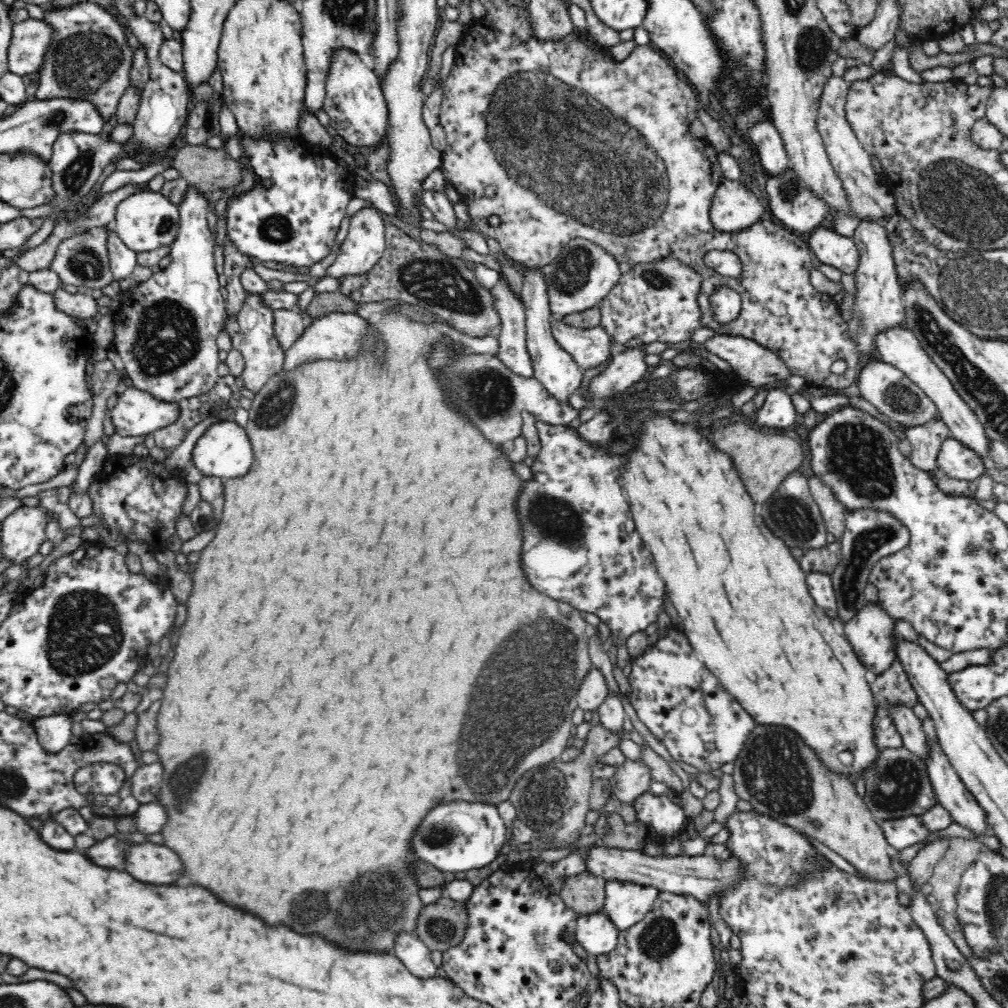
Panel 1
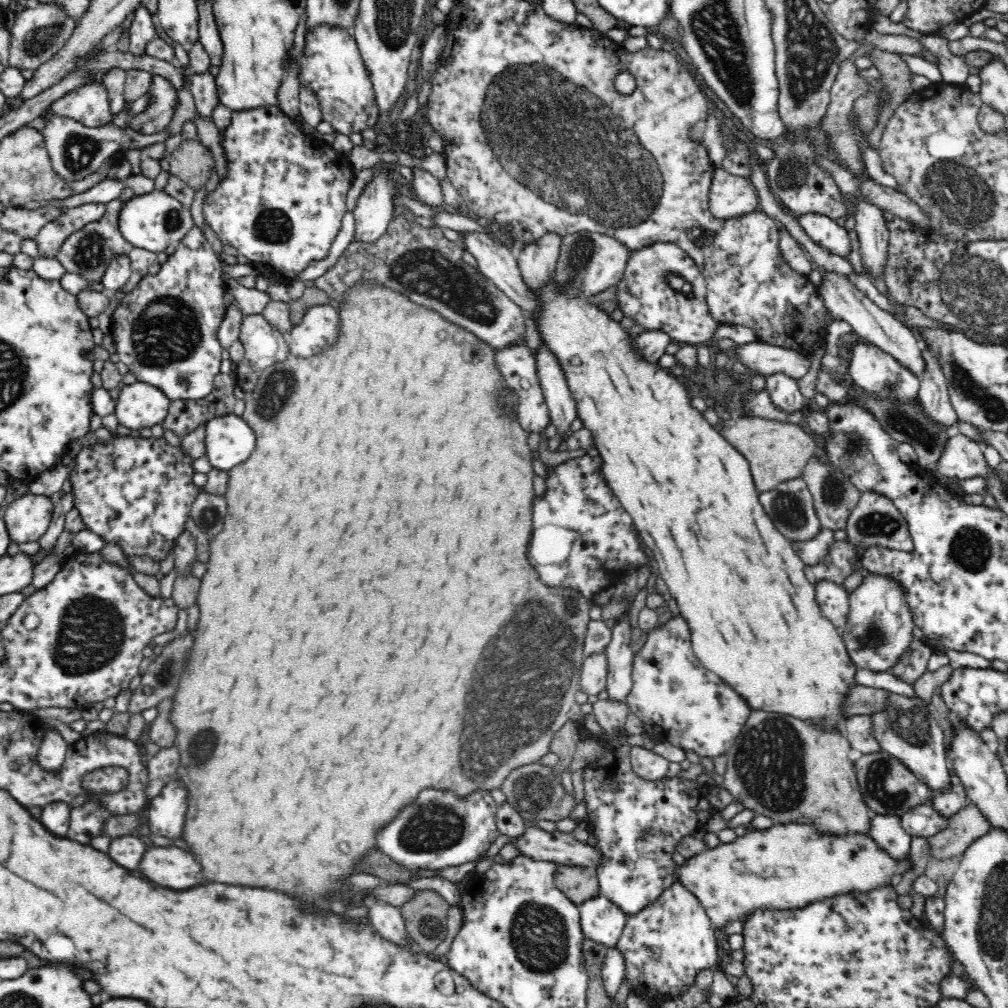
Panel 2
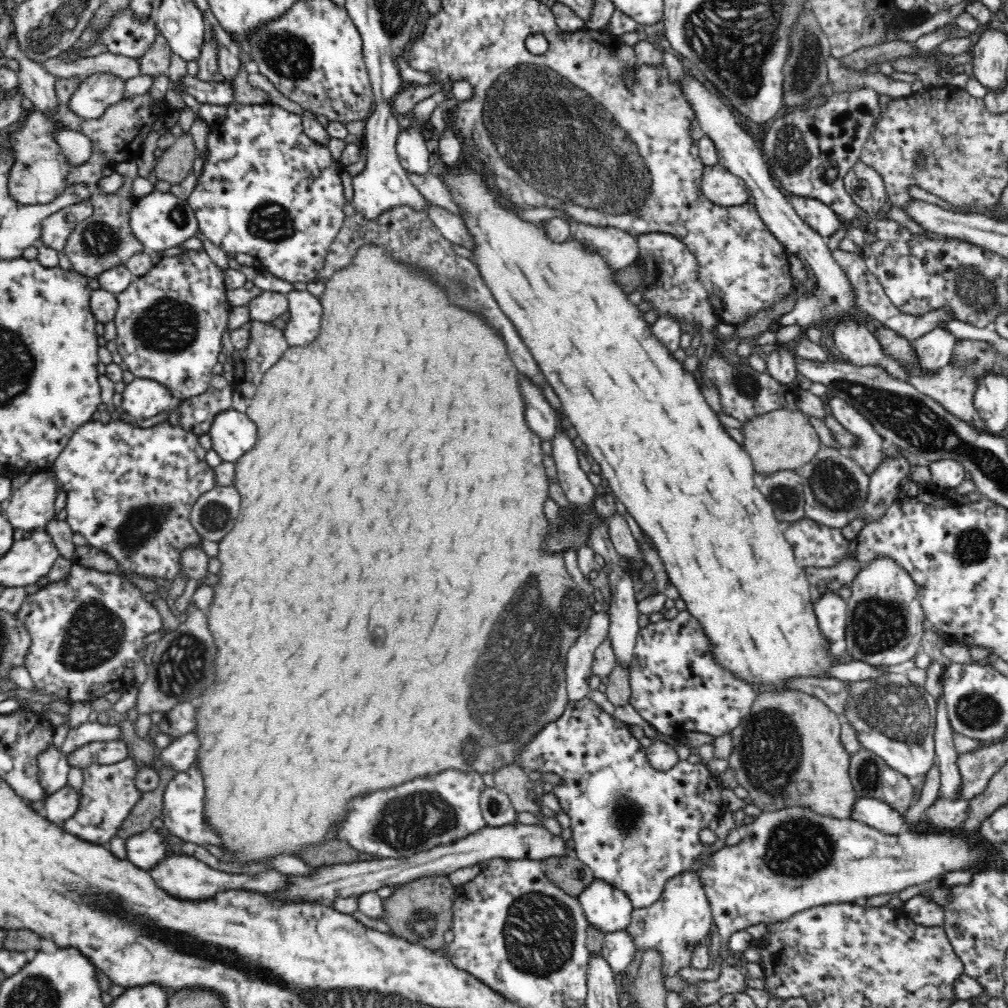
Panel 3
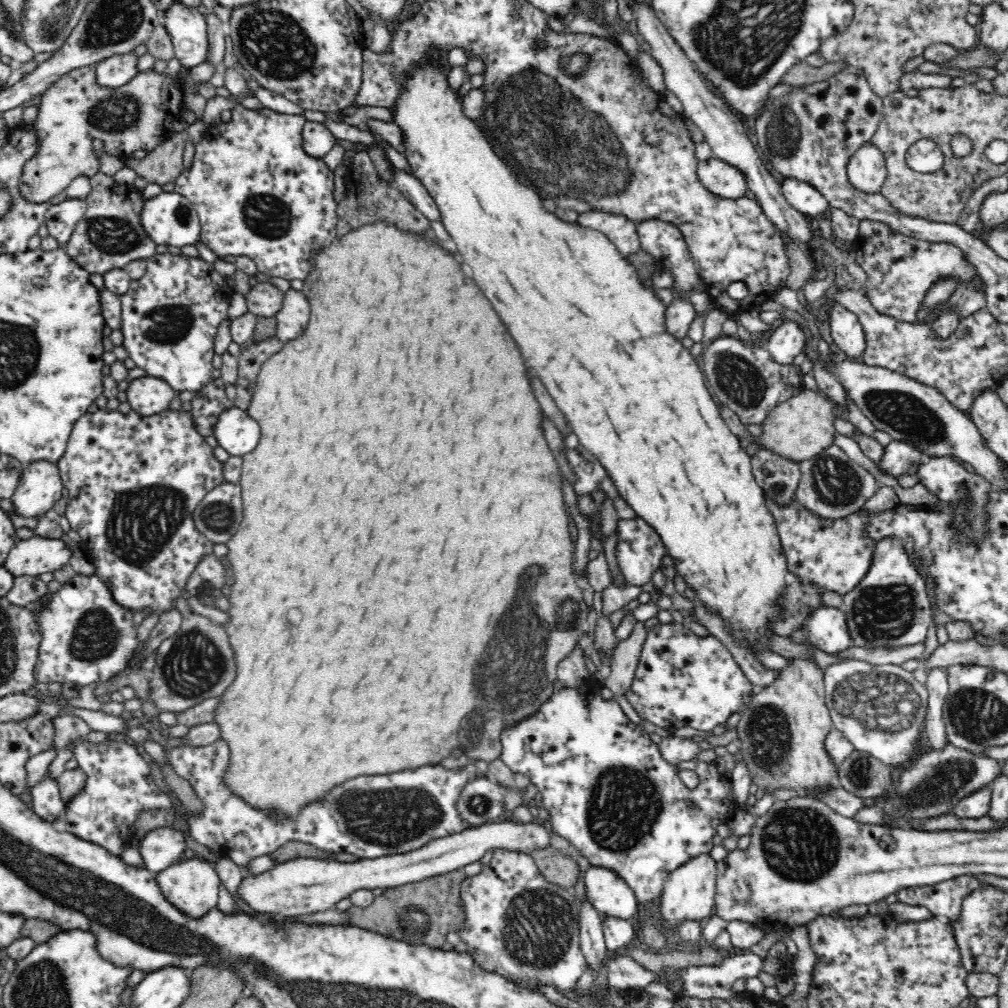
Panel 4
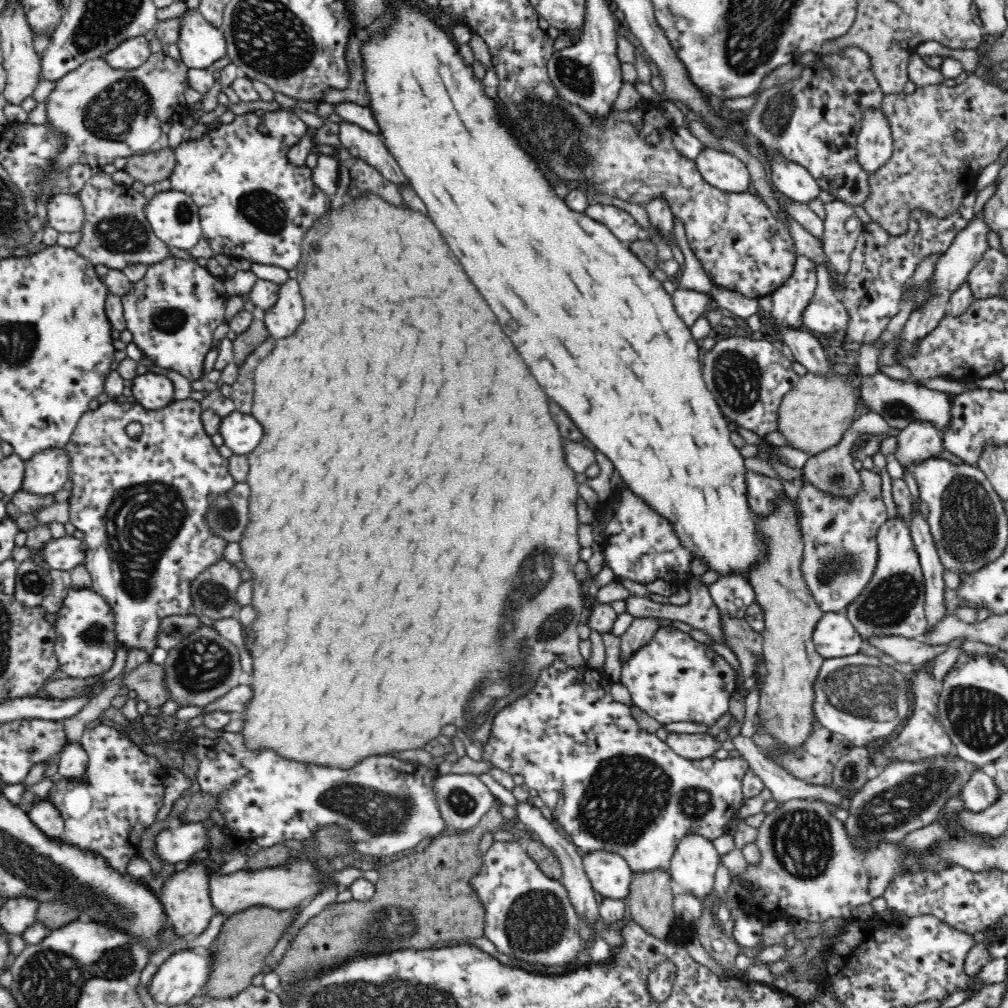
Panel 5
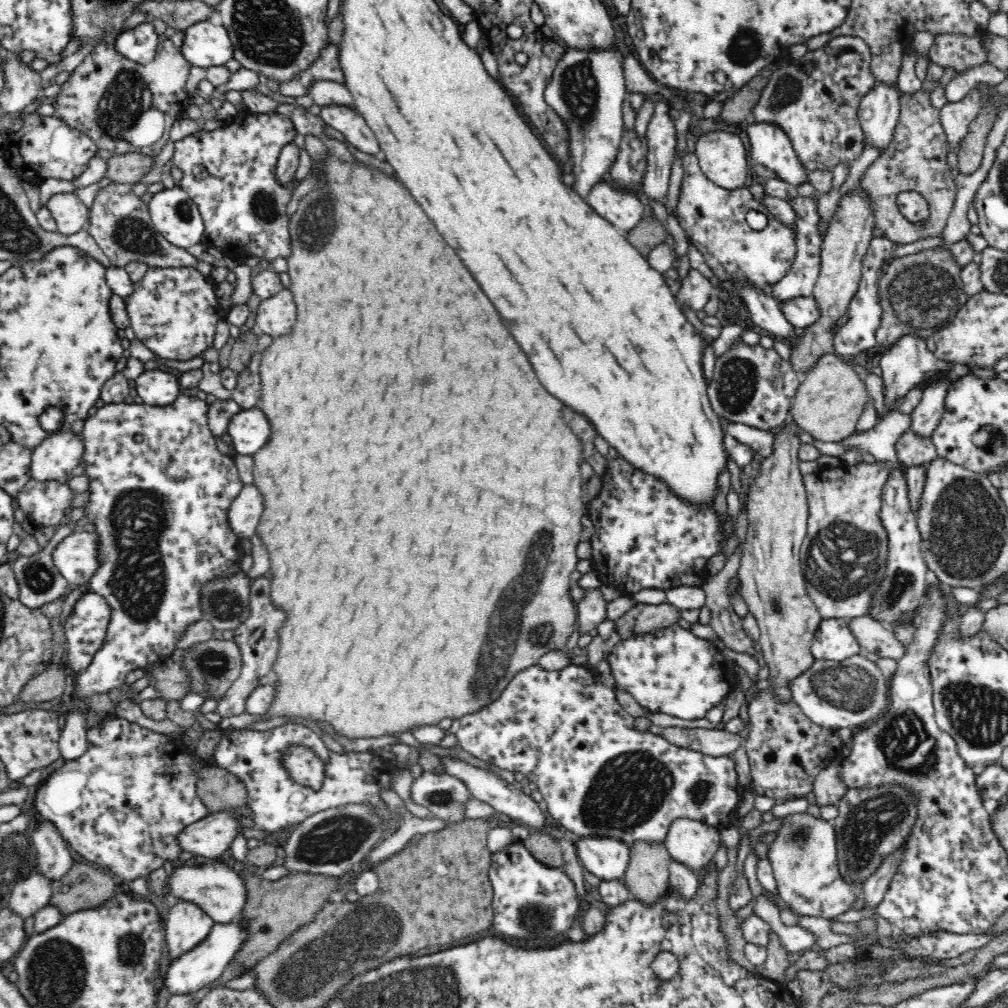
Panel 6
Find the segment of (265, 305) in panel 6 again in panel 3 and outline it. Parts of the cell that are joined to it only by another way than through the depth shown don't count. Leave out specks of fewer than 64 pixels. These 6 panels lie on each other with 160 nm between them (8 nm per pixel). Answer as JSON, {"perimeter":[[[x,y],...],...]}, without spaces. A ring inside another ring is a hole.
{"perimeter":[[[294,289],[285,294],[289,304],[288,321],[283,330],[290,347],[312,344],[320,332],[322,308],[320,298],[306,290]]]}

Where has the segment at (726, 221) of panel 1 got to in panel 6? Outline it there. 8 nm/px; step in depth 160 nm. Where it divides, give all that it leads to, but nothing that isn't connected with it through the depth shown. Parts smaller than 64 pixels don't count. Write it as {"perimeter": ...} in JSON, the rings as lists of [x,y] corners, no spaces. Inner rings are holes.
{"perimeter":[[[723,130],[709,132],[707,135],[702,135],[695,140],[695,149],[692,154],[696,155],[699,167],[702,173],[706,175],[706,178],[715,182],[719,187],[728,190],[744,187],[751,163],[748,163],[746,146],[744,146],[744,142],[738,135]]]}

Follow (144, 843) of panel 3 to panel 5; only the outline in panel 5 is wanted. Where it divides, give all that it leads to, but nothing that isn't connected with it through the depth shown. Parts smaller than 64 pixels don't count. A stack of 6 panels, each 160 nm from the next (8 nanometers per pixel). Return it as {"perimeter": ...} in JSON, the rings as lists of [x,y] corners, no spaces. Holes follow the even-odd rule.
{"perimeter":[[[201,822],[181,823],[177,828],[161,830],[155,836],[153,851],[161,864],[176,865],[204,850],[206,844],[209,844],[208,836]]]}

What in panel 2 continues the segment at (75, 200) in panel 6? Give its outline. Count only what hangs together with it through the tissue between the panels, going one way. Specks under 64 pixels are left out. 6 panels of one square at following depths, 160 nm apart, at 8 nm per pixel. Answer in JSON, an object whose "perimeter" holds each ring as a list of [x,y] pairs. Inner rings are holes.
{"perimeter":[[[90,202],[62,212],[52,222],[43,226],[35,236],[38,257],[56,258],[62,243],[73,233],[82,230],[86,224],[98,222],[106,216],[106,202]]]}

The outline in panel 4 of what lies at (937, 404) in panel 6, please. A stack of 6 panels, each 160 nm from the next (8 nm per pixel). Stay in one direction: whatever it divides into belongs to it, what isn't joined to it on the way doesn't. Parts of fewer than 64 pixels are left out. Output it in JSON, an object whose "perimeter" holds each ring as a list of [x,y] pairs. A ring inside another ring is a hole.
{"perimeter":[[[890,442],[885,448],[882,460],[877,464],[883,474],[898,480],[900,476],[908,474],[908,469],[914,463],[922,464],[928,457],[924,452],[916,450],[912,444],[904,442]]]}

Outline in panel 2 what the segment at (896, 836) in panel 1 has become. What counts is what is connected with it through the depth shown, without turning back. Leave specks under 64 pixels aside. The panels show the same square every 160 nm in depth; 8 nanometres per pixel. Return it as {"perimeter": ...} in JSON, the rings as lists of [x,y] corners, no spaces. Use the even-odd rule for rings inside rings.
{"perimeter":[[[931,804],[918,805],[900,817],[902,829],[913,837],[928,838],[946,828],[948,819],[942,817]]]}

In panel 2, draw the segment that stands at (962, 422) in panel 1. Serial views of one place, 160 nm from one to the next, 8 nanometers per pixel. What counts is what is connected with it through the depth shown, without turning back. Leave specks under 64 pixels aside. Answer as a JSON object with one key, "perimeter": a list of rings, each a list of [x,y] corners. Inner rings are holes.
{"perimeter":[[[823,271],[823,274],[825,278],[824,287],[819,288],[819,295],[822,297],[827,310],[829,310],[829,316],[836,320],[848,322],[863,342],[872,343],[872,345],[896,359],[902,367],[914,373],[918,379],[921,379],[926,370],[926,363],[923,357],[922,341],[915,329],[908,327],[897,316],[879,308],[860,290],[856,289],[846,279],[846,275],[828,271]]]}

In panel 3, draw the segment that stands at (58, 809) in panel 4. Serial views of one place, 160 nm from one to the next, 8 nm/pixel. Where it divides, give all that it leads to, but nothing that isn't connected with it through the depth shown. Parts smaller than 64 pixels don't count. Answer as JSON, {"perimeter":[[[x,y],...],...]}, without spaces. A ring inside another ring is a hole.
{"perimeter":[[[52,744],[44,752],[40,752],[36,760],[40,784],[48,794],[51,795],[66,785],[66,777],[71,765],[68,756],[60,748]]]}

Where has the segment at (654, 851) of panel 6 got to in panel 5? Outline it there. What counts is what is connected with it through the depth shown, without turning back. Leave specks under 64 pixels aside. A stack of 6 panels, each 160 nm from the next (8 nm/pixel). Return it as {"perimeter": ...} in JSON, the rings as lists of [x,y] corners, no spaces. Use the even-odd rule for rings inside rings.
{"perimeter":[[[650,871],[633,876],[628,896],[628,908],[632,921],[648,935],[659,940],[668,940],[674,932],[676,916],[673,912],[673,898],[676,895],[669,871]]]}

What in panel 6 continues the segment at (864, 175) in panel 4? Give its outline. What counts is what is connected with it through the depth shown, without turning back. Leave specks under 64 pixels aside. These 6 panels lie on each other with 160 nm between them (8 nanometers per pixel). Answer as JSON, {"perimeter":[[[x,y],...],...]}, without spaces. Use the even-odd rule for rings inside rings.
{"perimeter":[[[878,83],[862,98],[858,108],[858,120],[864,131],[865,145],[882,152],[892,142],[900,116],[898,103],[900,90]]]}

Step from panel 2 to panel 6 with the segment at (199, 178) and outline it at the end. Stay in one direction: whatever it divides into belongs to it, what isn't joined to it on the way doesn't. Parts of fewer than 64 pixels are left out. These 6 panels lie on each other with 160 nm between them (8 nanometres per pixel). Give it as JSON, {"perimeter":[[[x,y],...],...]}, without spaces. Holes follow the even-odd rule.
{"perimeter":[[[127,152],[112,155],[107,163],[107,176],[113,183],[134,185],[136,182],[141,182],[153,169],[155,157],[144,153]]]}

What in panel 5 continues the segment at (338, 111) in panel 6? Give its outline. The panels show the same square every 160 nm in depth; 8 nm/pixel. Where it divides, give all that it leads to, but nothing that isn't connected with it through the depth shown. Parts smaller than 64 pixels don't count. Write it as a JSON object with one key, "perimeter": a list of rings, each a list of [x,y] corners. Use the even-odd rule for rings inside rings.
{"perimeter":[[[344,121],[339,124],[339,139],[342,147],[349,150],[352,156],[365,160],[370,166],[378,169],[386,180],[390,180],[398,188],[411,188],[409,180],[403,175],[402,169],[387,149],[382,137]]]}

